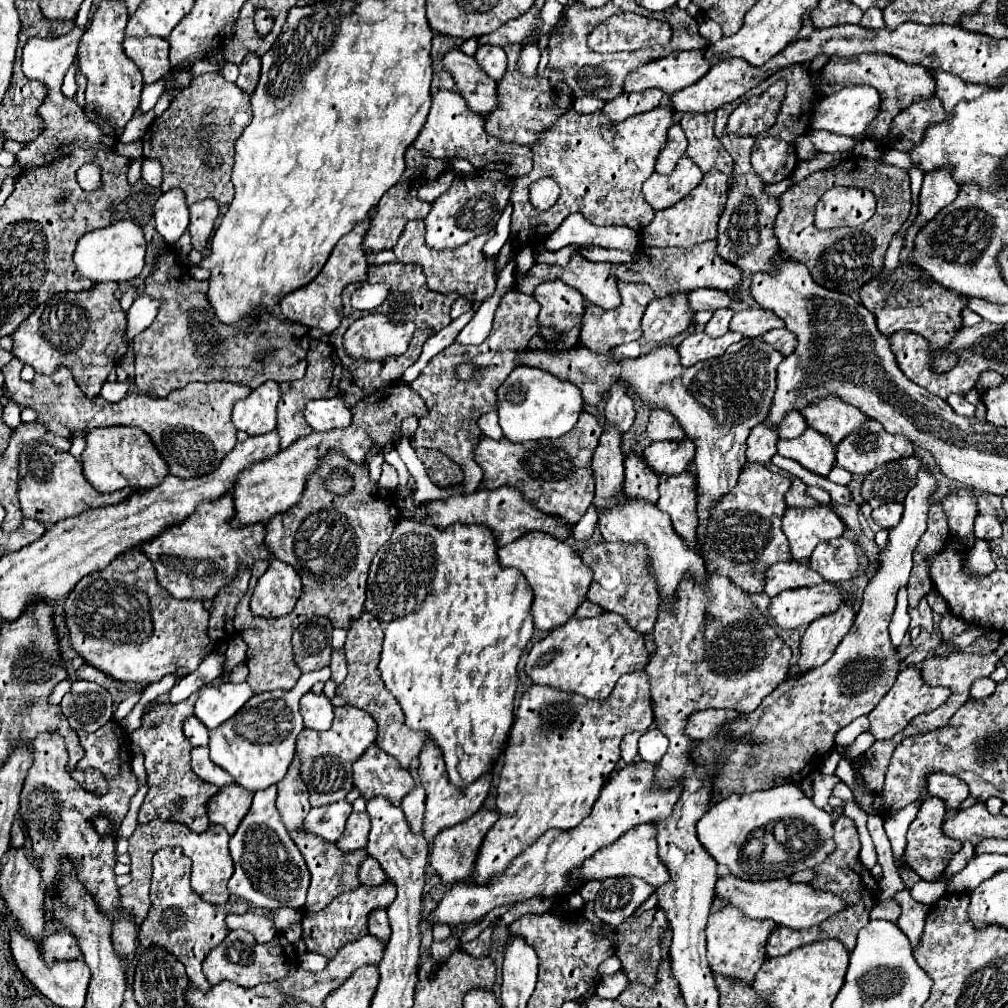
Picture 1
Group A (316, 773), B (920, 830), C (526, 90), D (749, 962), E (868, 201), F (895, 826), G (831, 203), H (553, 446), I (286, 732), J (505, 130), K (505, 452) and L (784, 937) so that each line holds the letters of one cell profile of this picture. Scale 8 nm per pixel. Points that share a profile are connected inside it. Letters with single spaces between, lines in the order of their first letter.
A
B
C J
D
E G
F
H K
I
L

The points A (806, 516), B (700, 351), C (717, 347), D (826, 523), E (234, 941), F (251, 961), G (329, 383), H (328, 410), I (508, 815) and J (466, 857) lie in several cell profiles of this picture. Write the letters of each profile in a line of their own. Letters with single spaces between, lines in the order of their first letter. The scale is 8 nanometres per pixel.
A D
B C
E F
G
H
I
J

